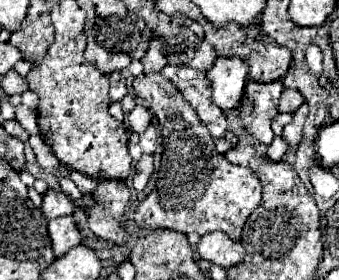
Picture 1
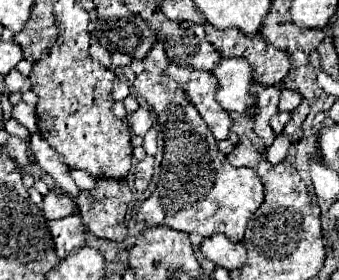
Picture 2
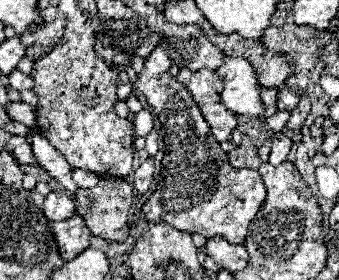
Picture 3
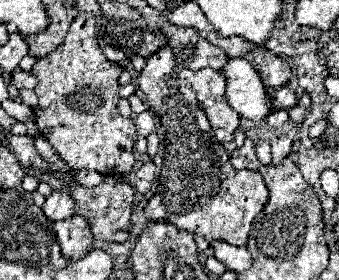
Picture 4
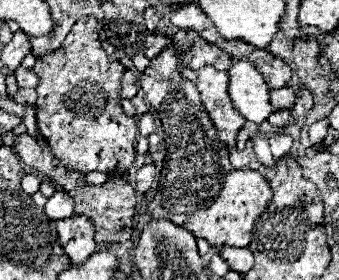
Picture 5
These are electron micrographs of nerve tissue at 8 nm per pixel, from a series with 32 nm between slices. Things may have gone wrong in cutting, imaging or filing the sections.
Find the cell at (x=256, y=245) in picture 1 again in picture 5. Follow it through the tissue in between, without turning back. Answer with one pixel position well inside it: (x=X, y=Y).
(x=289, y=244)

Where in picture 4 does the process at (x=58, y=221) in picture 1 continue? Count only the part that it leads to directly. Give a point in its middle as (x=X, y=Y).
(x=75, y=240)

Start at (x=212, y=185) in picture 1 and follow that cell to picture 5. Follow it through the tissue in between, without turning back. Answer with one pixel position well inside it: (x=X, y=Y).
(x=199, y=190)

